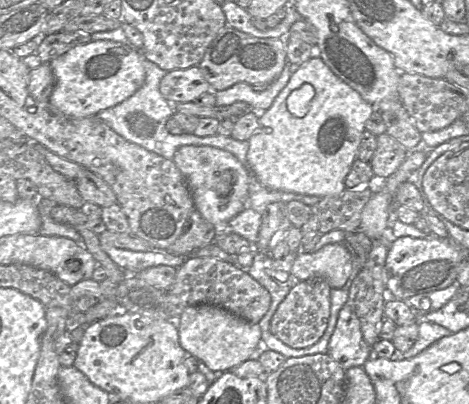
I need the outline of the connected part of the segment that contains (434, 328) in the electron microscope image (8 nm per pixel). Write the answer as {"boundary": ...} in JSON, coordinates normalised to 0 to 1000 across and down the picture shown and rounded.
{"boundary":[[[876,765],[876,770],[891,795],[891,837],[883,854],[866,871],[853,871],[842,864],[832,886],[838,894],[881,886],[932,842],[964,827],[964,822],[949,809],[900,792],[913,770],[900,765]]]}

